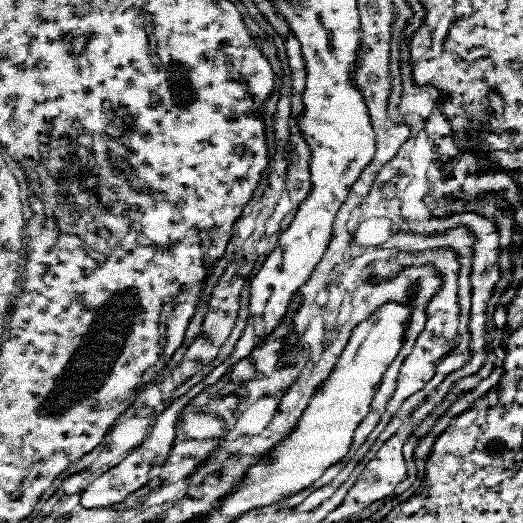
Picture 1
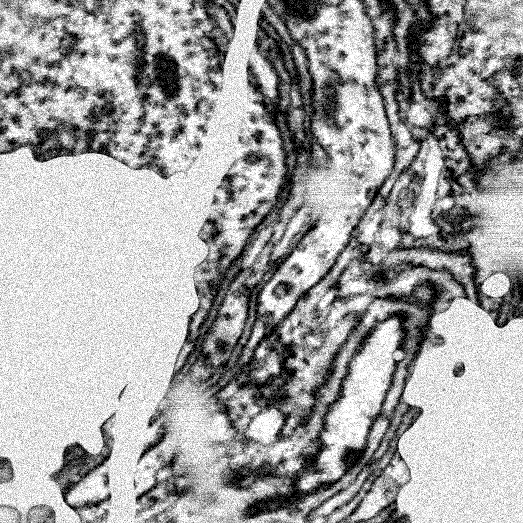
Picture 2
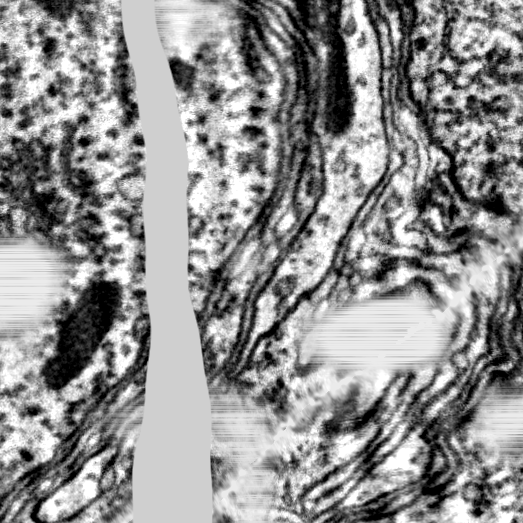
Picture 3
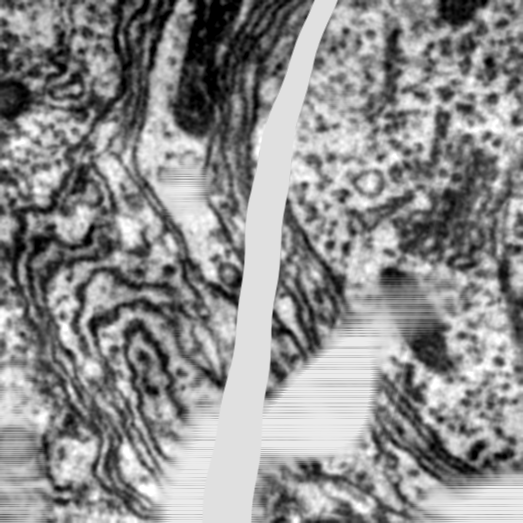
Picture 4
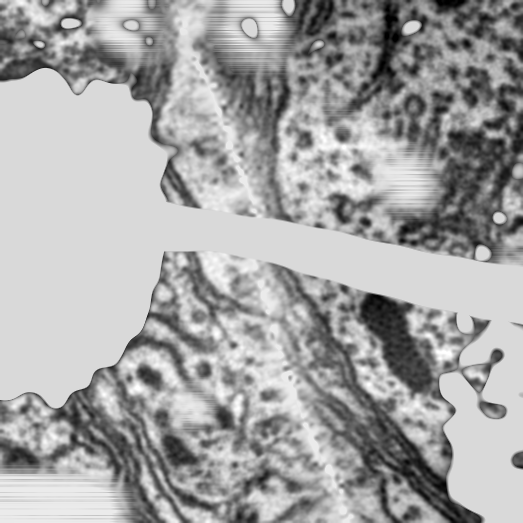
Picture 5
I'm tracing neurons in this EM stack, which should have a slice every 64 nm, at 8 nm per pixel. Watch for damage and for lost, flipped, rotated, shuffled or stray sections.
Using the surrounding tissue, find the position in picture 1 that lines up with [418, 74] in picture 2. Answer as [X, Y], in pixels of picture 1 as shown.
[401, 70]

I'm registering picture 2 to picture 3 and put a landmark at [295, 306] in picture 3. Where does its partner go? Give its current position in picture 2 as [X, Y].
[293, 304]

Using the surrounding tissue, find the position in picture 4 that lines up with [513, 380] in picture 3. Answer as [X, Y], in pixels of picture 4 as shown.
[34, 386]

